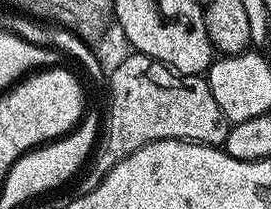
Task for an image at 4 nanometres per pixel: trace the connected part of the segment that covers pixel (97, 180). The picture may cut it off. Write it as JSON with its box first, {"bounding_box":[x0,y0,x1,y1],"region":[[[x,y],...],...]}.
{"bounding_box":[84,54,231,191],"region":[[[130,54],[114,73],[107,76],[109,82],[109,133],[104,133],[87,171],[84,173],[84,191],[95,190],[103,182],[103,178],[123,158],[141,151],[142,146],[152,140],[187,140],[194,144],[210,146],[224,145],[231,127],[231,121],[219,110],[219,102],[215,102],[215,94],[211,94],[211,86],[204,75],[178,76],[172,68],[157,63],[149,56]]]}

